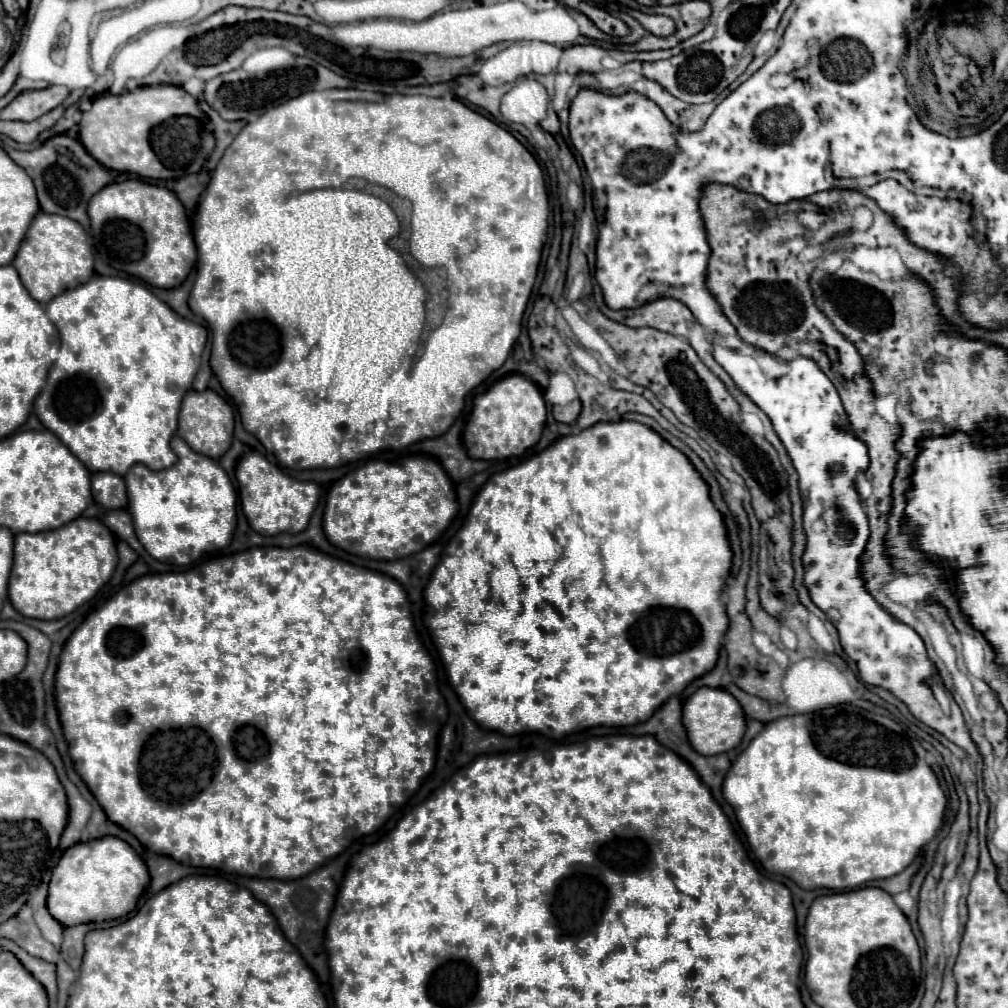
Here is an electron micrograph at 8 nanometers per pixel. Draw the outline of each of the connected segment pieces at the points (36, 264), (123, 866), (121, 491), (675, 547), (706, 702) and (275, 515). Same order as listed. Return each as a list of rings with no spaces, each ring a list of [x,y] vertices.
[[[40,212],[30,224],[12,266],[18,270],[18,276],[22,278],[22,284],[30,296],[40,304],[46,304],[64,290],[80,286],[92,278],[94,258],[88,244],[88,234],[70,218]]]
[[[106,836],[70,846],[52,870],[48,888],[48,912],[62,926],[88,922],[112,922],[128,916],[148,886],[148,868],[140,856],[120,838]]]
[[[100,472],[92,476],[92,496],[106,510],[120,510],[128,506],[126,484],[122,476],[110,472]]]
[[[598,422],[580,434],[560,438],[554,446],[548,446],[514,468],[494,474],[484,484],[474,498],[466,524],[456,532],[436,564],[424,600],[434,608],[430,632],[450,682],[470,718],[478,720],[476,724],[480,724],[480,728],[506,736],[522,732],[564,736],[590,726],[630,726],[646,722],[670,696],[680,694],[694,678],[700,678],[714,668],[720,640],[728,628],[720,592],[724,578],[730,572],[730,564],[732,552],[722,516],[710,502],[706,482],[688,458],[640,422]]]
[[[698,688],[686,700],[686,704],[682,708],[682,724],[686,726],[690,744],[702,756],[722,754],[722,752],[736,748],[746,730],[744,712],[740,708],[740,704],[734,700],[732,694],[728,694],[726,690],[720,690],[720,688]]]
[[[250,452],[240,458],[236,466],[236,482],[242,512],[248,524],[264,536],[274,536],[280,532],[298,534],[308,526],[310,514],[318,502],[318,486],[312,482],[298,482],[297,479],[285,474],[270,464],[262,454]]]

